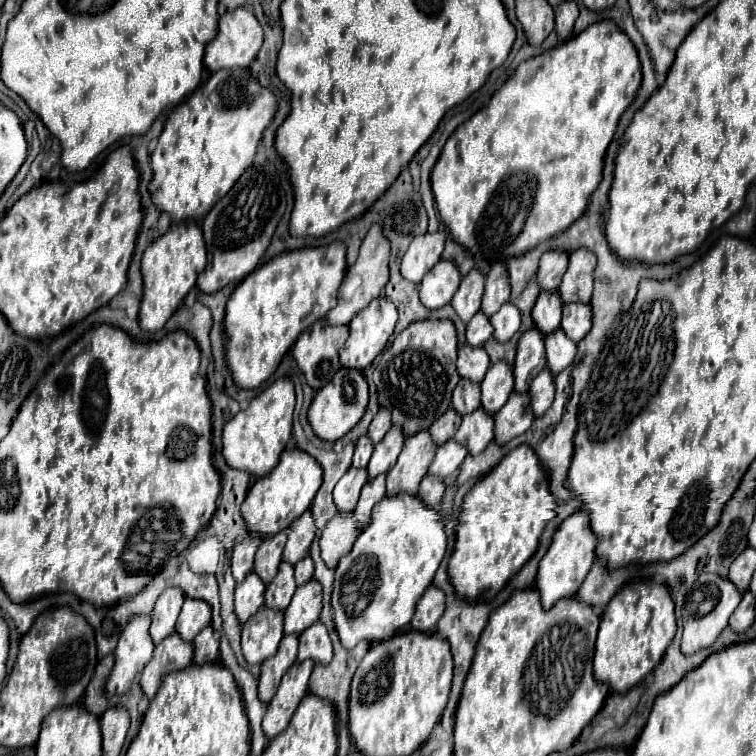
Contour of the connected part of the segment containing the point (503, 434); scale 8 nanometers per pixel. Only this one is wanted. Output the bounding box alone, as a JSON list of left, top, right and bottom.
[495,392,535,446]

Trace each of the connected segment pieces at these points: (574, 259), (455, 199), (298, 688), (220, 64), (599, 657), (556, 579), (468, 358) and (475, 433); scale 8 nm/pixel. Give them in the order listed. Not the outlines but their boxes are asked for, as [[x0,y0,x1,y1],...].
[[559,248,595,304],[431,20,641,262],[263,662,315,740],[203,8,263,72],[593,582,677,694],[535,510,597,610],[457,344,489,384],[455,408,493,456]]

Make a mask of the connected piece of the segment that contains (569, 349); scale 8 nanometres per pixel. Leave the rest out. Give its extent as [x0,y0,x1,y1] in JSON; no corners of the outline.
[545,328,577,376]

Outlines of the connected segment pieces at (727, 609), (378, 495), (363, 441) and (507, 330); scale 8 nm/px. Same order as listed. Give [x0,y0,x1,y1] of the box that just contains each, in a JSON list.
[[681,574,741,656],[353,474,385,528],[353,436,373,468],[489,302,521,342]]

